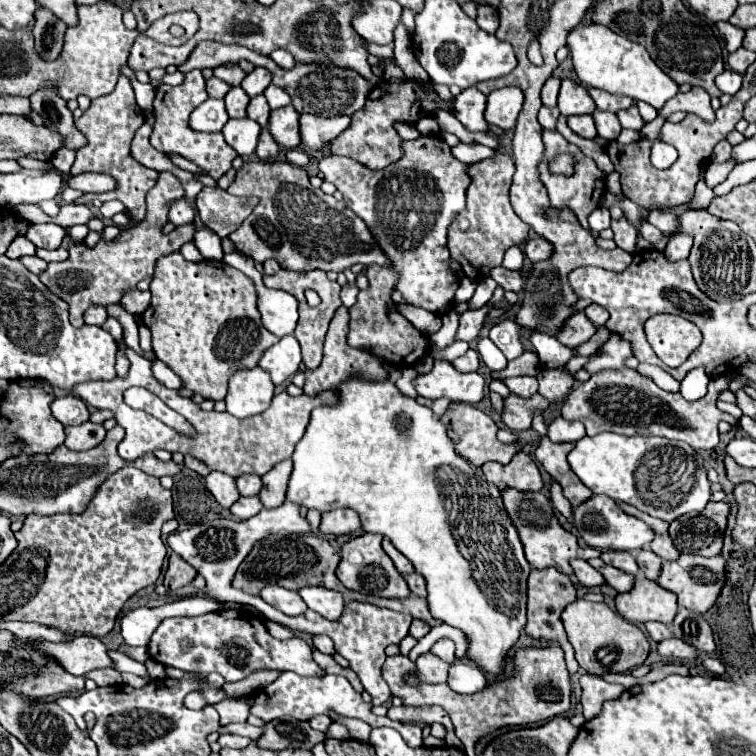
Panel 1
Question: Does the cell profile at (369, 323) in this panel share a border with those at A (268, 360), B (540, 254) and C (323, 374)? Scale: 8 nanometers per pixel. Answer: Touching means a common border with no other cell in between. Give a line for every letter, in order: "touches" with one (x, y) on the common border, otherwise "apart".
A: apart
B: apart
C: touches (356, 347)

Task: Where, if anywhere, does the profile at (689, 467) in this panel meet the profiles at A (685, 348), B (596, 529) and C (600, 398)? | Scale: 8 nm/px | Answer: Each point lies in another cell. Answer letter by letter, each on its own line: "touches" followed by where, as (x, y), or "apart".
A: apart
B: touches (606, 496)
C: touches (646, 435)

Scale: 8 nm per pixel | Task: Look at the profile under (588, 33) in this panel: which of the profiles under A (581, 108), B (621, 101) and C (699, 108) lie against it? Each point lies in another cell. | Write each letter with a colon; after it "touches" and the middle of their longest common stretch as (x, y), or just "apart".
A: touches (581, 82)
B: touches (612, 92)
C: touches (668, 99)

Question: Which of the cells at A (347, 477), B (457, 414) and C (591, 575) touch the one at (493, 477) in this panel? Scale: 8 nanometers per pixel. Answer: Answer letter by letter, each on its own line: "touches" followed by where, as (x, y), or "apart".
A: touches (491, 483)
B: touches (500, 463)
C: apart

